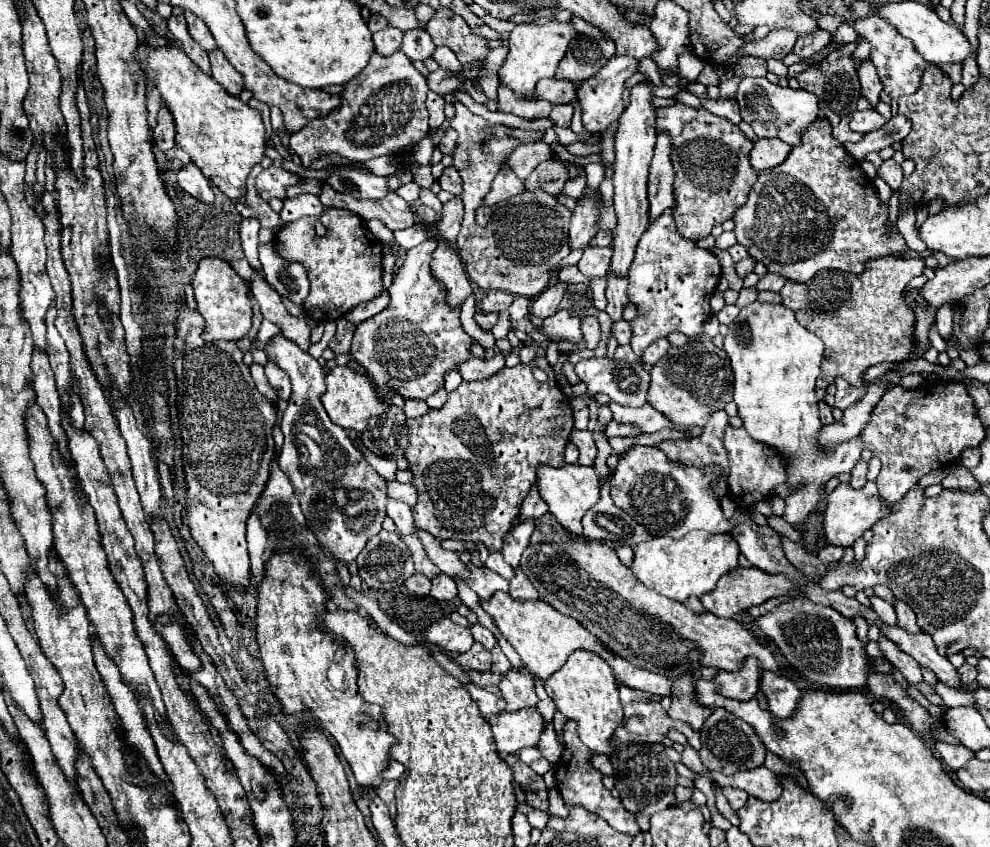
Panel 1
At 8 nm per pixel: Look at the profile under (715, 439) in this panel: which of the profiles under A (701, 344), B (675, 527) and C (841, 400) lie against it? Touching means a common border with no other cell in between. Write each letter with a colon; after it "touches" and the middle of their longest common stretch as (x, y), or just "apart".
A: touches (710, 416)
B: touches (689, 464)
C: apart

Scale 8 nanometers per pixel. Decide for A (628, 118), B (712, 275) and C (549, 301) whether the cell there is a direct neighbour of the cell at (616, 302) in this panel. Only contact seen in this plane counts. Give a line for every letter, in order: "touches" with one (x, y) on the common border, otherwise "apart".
A: touches (617, 274)
B: touches (626, 289)
C: apart

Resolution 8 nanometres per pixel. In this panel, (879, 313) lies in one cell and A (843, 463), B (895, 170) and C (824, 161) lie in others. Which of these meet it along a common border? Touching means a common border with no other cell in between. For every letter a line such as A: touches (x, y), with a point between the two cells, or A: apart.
A: touches (808, 330)
B: apart
C: touches (840, 270)

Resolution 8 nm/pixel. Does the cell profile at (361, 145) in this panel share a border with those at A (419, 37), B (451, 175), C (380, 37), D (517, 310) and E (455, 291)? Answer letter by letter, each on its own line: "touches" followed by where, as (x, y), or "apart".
A: touches (406, 55)
B: apart
C: touches (386, 55)
D: apart
E: apart

